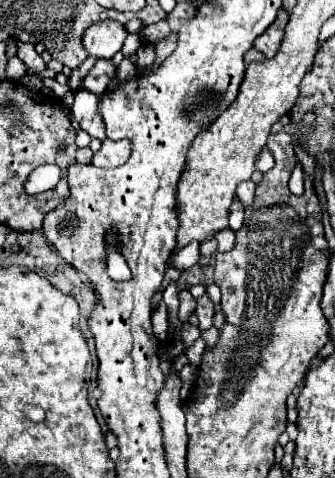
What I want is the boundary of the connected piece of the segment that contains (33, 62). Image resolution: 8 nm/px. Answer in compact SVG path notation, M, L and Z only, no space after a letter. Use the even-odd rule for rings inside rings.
M16 42L16 46L18 46L18 58L22 58L22 62L28 66L28 74L38 74L46 70L46 62L42 60L42 56L36 54L34 44Z

